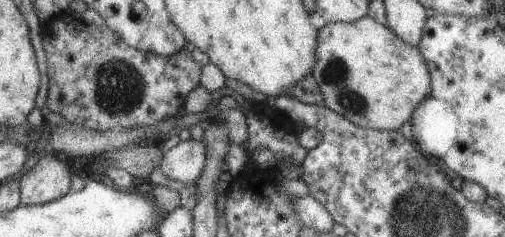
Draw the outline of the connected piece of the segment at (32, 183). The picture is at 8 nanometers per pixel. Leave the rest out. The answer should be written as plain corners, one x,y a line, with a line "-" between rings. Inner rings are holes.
48,153
20,177
21,205
32,206
66,196
71,187
71,161

